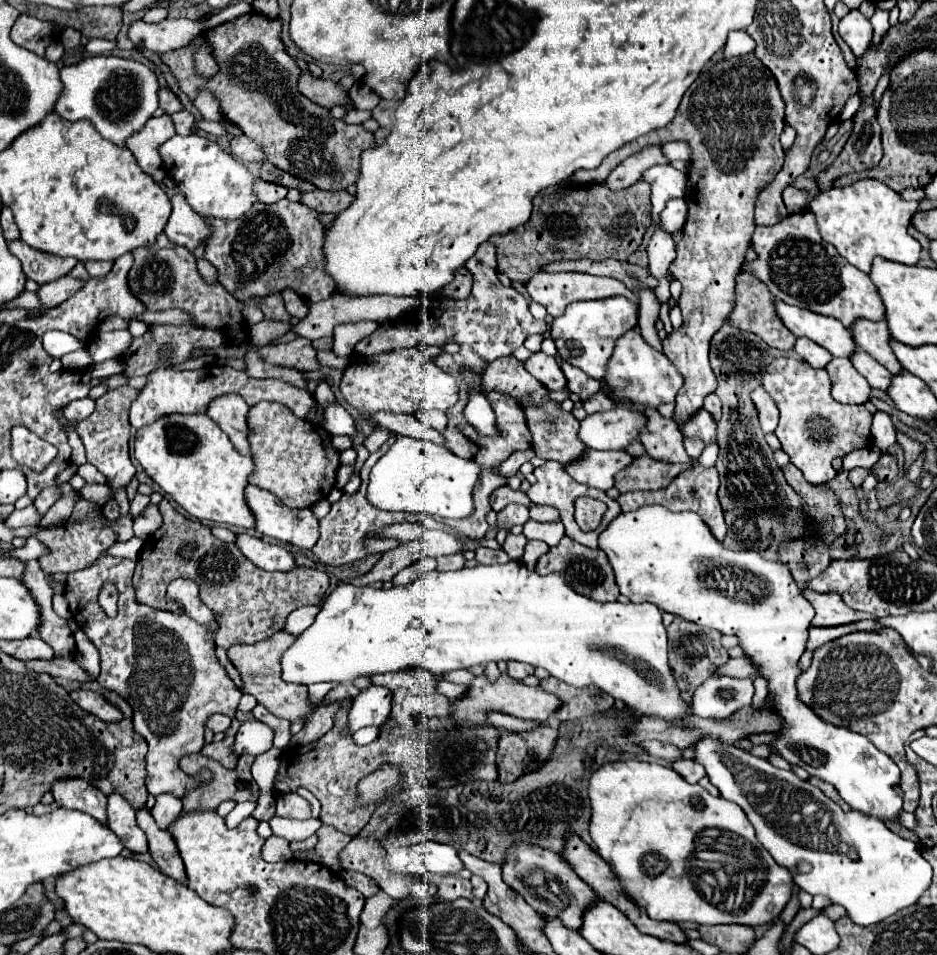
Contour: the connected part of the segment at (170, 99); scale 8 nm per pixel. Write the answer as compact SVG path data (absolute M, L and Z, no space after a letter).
M169 88L159 90L159 106L169 114L175 114L175 112L183 110L183 104L179 102L179 98Z

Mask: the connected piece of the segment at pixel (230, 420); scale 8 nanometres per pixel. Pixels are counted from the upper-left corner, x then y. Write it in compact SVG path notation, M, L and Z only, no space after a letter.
M225 394L225 396L217 396L209 402L207 408L207 416L213 418L221 430L229 436L229 440L233 442L233 446L241 452L249 456L249 444L247 444L247 424L245 424L245 416L247 416L249 406L245 404L245 400L239 394Z

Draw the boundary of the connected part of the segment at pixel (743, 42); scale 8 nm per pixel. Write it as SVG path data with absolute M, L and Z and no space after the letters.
M735 30L727 38L727 44L723 48L723 60L729 60L733 56L741 56L741 54L749 54L749 52L755 52L753 38L745 30Z

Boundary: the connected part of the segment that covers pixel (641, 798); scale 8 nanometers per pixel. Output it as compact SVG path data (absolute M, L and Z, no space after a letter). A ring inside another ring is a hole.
M623 760L613 764L603 764L597 768L589 778L589 800L591 800L591 822L589 832L597 846L597 854L611 866L613 874L619 878L621 888L625 894L629 894L641 908L647 910L649 916L655 920L669 920L669 922L683 922L691 920L697 924L749 924L759 926L779 916L783 906L791 898L791 884L793 874L779 866L767 852L761 848L761 844L755 838L751 822L745 818L745 812L741 812L741 806L723 798L711 796L705 788L699 784L685 782L683 776L679 776L673 768L651 764L651 762L639 762L639 760ZM697 836L721 836L721 840L731 840L731 854L737 858L737 878L735 888L745 890L745 894L739 894L743 898L751 896L751 902L745 902L743 908L733 910L721 910L713 904L709 904L693 886L687 874L689 856L695 850L695 838ZM653 854L661 856L667 862L667 868L659 874L655 874L655 866L651 864Z

